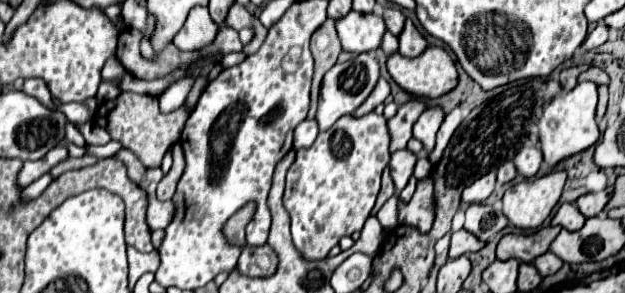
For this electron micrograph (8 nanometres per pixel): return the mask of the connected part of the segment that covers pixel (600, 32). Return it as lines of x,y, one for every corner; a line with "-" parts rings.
599,20
599,22
597,22
597,26
595,26
595,30
593,30
593,32
585,38
585,42
583,42
585,50
591,50
591,48
601,46
601,44
607,40
607,34
609,34
609,28
605,26
605,22
603,22
603,20

